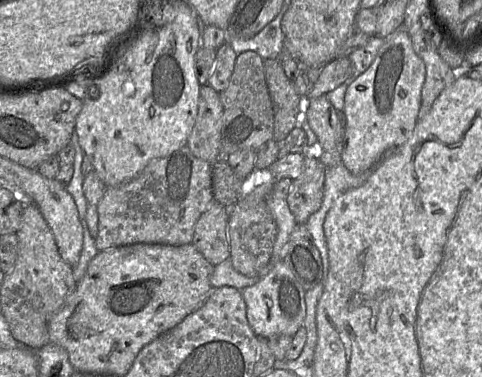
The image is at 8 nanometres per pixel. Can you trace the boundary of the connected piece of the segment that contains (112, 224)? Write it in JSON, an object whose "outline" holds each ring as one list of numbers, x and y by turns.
{"outline":[[185,145,168,156,152,160,129,182,117,187,106,187,103,198,97,205,99,228,96,247,103,251,137,243,174,246,190,244,198,219,213,200,212,165,195,157]]}

